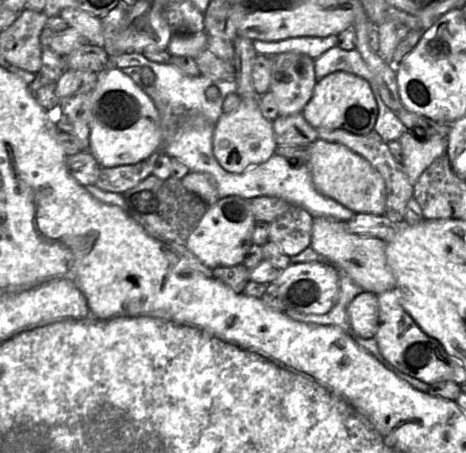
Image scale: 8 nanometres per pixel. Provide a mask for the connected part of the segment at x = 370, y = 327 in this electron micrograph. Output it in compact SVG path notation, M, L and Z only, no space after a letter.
M364 291L348 305L350 332L363 339L375 338L378 329L378 295Z

